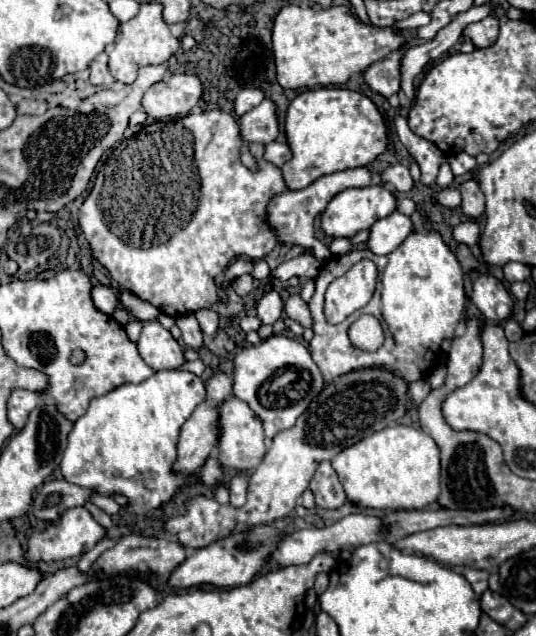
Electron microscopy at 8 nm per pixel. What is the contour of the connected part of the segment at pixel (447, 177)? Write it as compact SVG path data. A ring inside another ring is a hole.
M443 163L441 169L439 169L439 175L437 175L437 185L439 187L449 187L453 183L453 179L455 179L455 175L453 175L451 167L447 163Z

